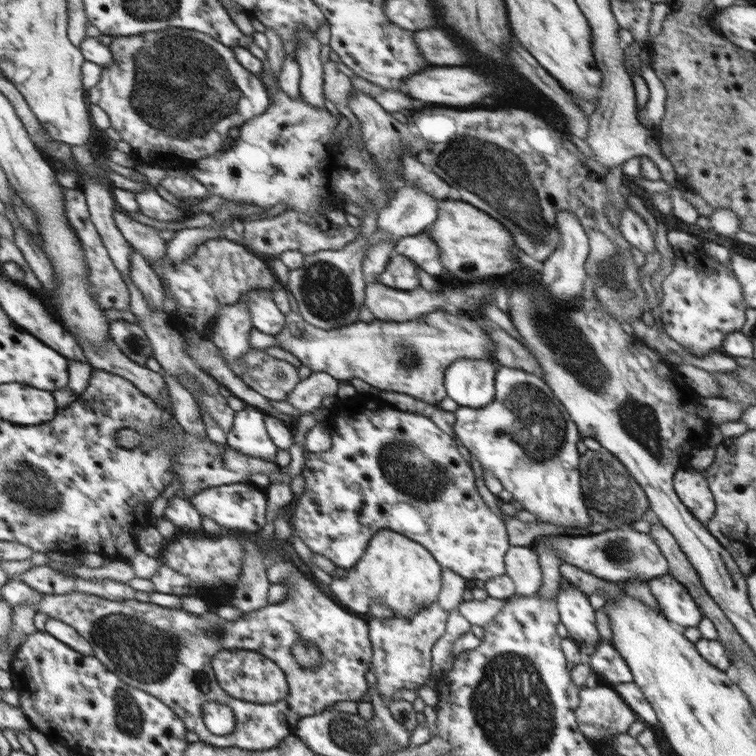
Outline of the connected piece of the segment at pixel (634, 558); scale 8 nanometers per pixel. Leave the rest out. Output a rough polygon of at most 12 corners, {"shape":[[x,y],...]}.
{"shape":[[628,526],[551,537],[563,562],[615,583],[669,573]]}

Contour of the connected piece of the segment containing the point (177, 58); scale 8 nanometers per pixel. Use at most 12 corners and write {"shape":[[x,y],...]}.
{"shape":[[196,30],[118,37],[90,89],[136,163],[229,148],[271,92]]}

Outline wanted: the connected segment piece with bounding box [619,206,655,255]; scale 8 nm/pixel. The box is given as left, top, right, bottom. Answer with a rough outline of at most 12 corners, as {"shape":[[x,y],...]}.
{"shape":[[627,206],[619,228],[646,255],[655,251],[645,220]]}

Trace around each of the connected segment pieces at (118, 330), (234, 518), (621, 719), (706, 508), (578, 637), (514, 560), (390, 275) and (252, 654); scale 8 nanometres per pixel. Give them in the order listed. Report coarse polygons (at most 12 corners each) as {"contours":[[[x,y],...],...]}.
{"contours":[[[113,322],[112,338],[132,361],[148,367],[155,357],[141,325]],[[249,482],[199,492],[192,501],[227,532],[268,524],[268,495]],[[611,686],[579,690],[575,719],[588,740],[627,733],[638,718]],[[682,469],[677,495],[704,525],[717,506],[702,472]],[[571,583],[557,592],[561,622],[577,643],[601,642],[595,610]],[[513,546],[506,575],[514,596],[533,596],[543,585],[537,552]],[[393,254],[378,281],[390,288],[420,286],[415,263]],[[226,649],[214,657],[221,685],[236,698],[274,704],[290,684],[261,652]]]}

